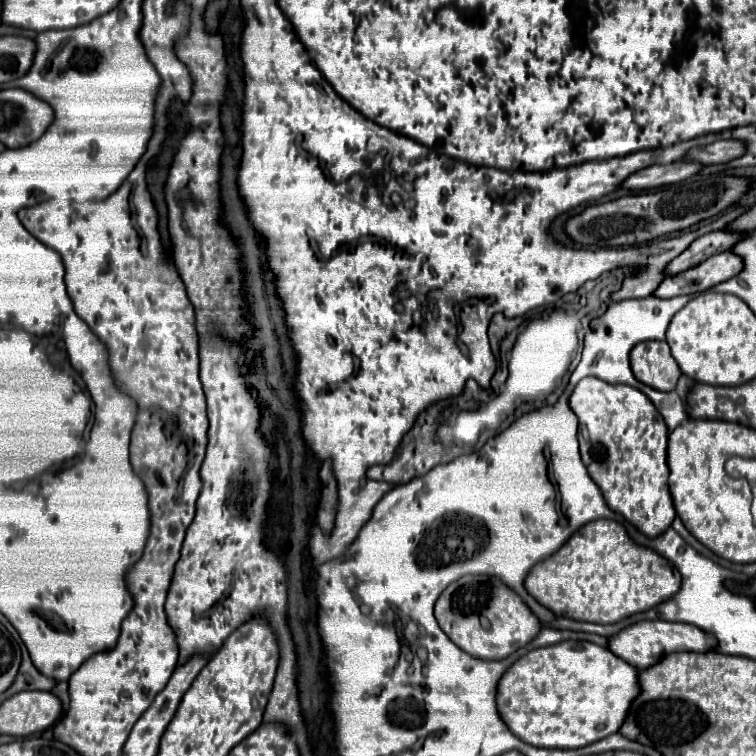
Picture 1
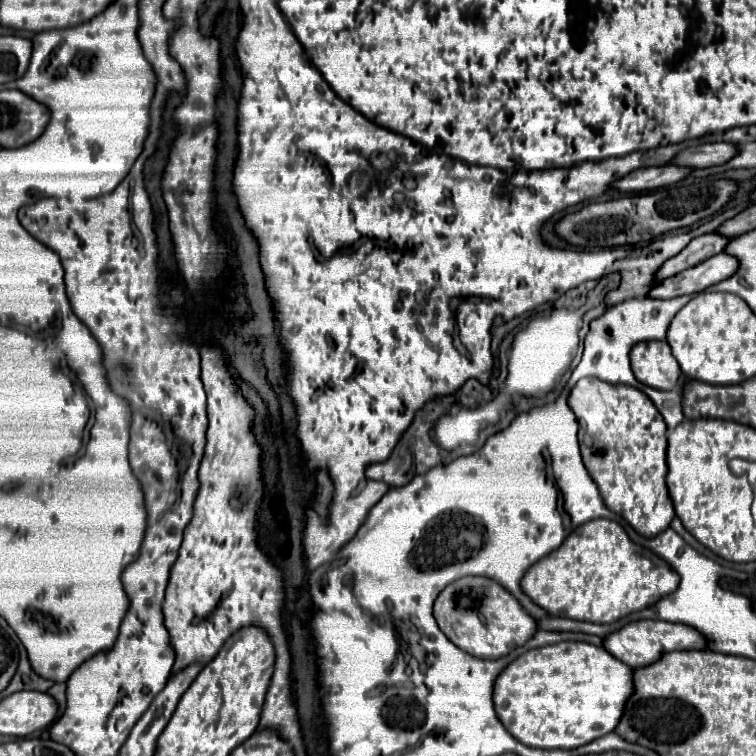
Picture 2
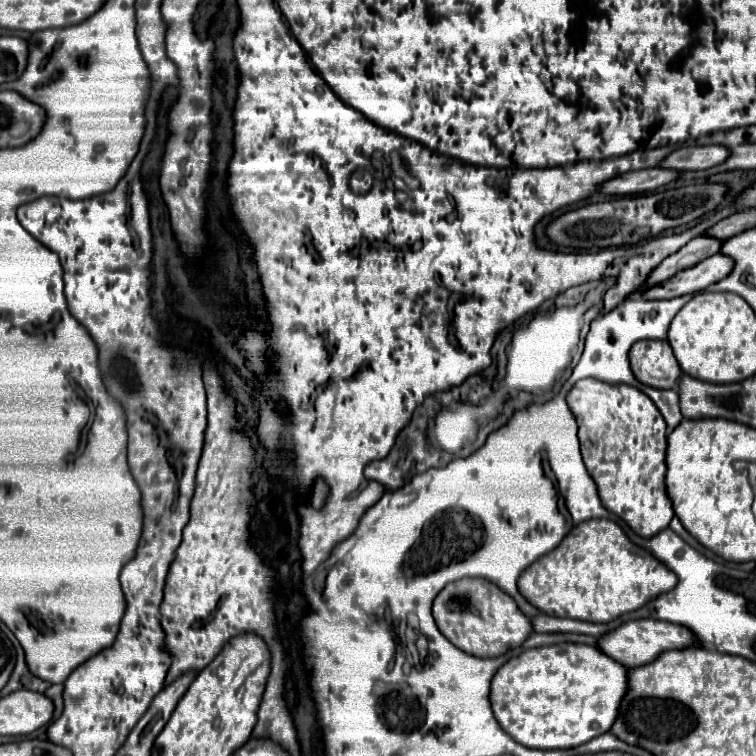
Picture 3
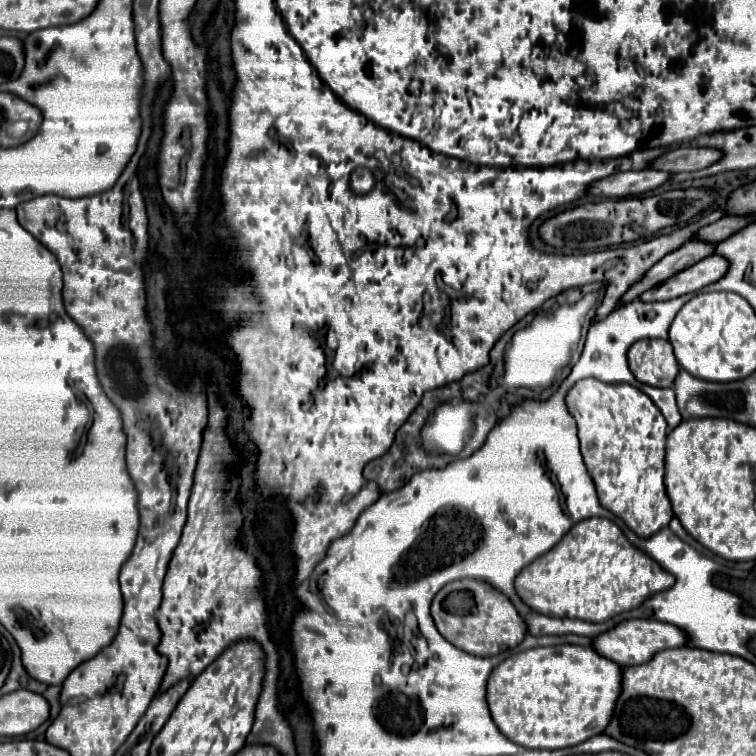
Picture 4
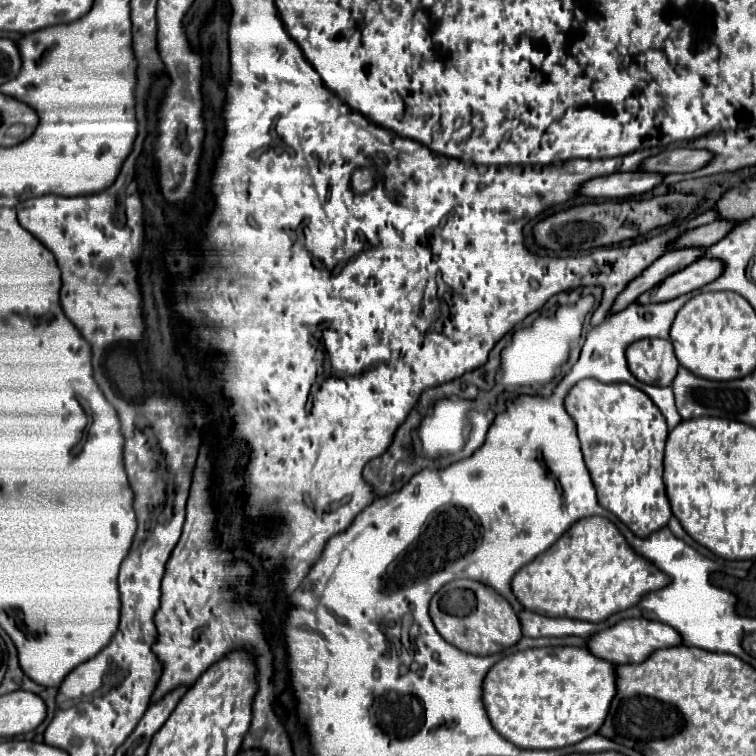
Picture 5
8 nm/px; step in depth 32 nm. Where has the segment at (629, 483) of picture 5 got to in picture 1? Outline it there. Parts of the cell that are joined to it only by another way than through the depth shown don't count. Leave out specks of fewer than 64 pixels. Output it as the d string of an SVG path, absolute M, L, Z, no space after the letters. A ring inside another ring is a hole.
M584 378L570 396L570 408L578 416L578 440L582 462L598 484L610 510L620 512L648 538L666 532L676 518L668 488L668 428L654 404L632 386Z

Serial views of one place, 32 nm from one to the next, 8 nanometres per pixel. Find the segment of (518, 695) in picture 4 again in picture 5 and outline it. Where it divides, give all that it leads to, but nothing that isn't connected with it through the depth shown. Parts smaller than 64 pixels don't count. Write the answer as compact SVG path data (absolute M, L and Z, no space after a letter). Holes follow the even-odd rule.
M548 646L508 654L490 668L484 680L484 706L494 728L520 748L564 748L600 732L608 704L616 696L616 664L592 656L588 648Z

